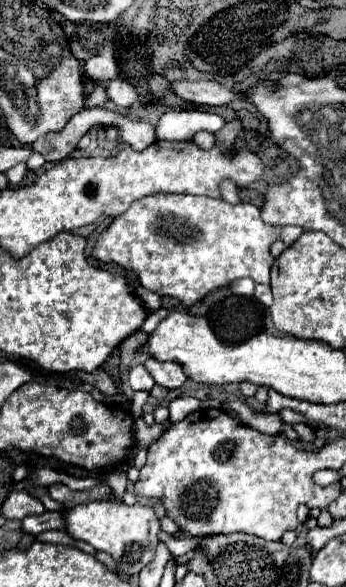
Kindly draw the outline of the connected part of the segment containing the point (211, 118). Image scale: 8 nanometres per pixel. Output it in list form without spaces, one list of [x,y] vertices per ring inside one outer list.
[[[169,111],[163,113],[157,125],[157,139],[163,141],[191,141],[197,131],[215,133],[225,121],[215,113],[205,111]]]

